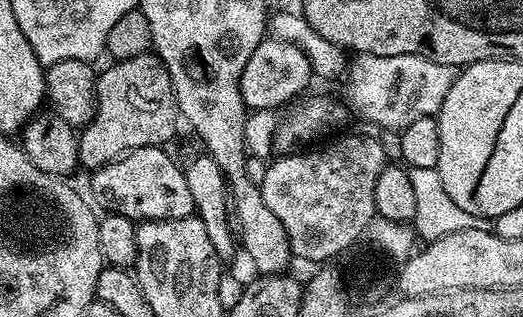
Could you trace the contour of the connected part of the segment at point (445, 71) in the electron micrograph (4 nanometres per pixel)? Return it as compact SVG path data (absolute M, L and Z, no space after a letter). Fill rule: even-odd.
M356 54L345 74L346 102L350 110L354 114L356 111L365 122L376 123L383 131L401 133L421 117L438 116L439 107L445 101L445 93L449 93L456 74L456 68L416 55L381 57Z

